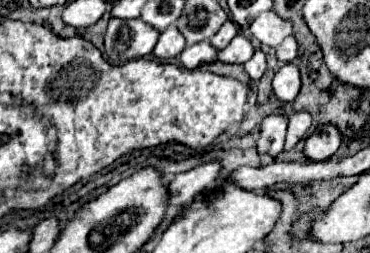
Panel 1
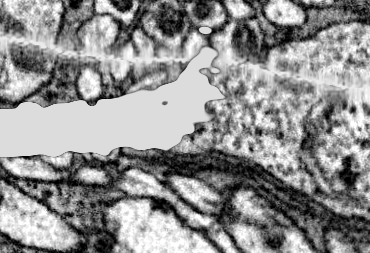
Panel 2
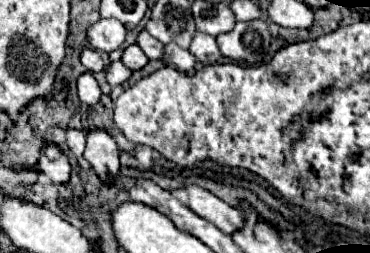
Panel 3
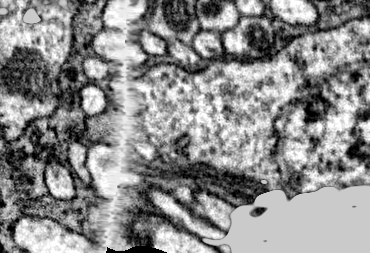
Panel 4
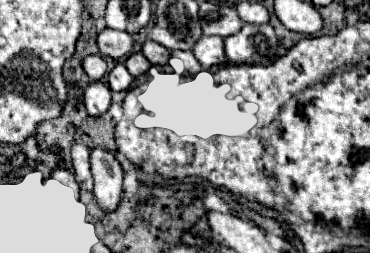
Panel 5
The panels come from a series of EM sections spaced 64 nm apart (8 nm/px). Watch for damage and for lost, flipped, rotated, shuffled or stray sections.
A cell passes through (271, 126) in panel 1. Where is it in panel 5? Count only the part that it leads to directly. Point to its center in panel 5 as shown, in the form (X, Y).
(108, 173)

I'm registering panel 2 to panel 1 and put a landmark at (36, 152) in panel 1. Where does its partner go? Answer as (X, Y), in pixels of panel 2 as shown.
(337, 152)

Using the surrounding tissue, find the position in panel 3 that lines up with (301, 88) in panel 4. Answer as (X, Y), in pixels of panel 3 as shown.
(301, 94)

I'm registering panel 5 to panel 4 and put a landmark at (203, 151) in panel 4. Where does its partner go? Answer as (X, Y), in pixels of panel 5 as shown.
(203, 157)

